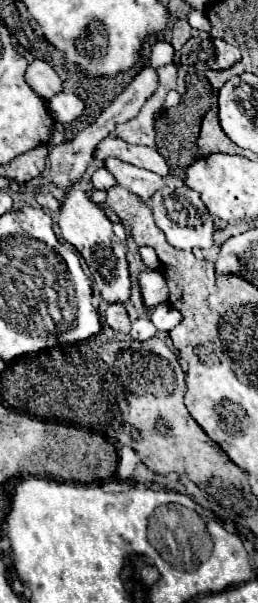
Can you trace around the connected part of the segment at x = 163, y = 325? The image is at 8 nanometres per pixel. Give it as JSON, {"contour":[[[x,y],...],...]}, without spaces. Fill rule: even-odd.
{"contour":[[[161,303],[161,305],[155,307],[155,311],[151,315],[151,321],[157,327],[157,331],[169,333],[177,323],[181,323],[181,313],[175,311],[169,303]]]}

